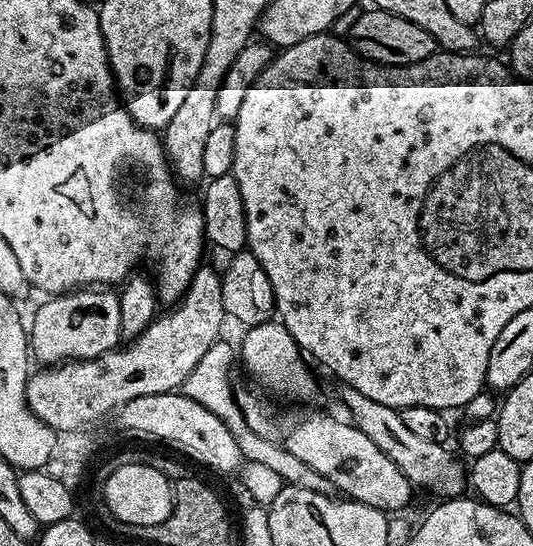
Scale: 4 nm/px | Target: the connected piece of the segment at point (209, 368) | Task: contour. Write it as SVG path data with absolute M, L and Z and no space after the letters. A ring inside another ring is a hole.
M226 339L216 341L210 349L203 355L198 367L194 369L184 381L182 391L188 398L194 399L196 403L201 403L202 407L214 412L226 423L228 430L234 435L235 441L239 445L241 456L245 462L262 464L272 469L280 475L282 481L287 485L302 487L303 490L315 491L327 497L337 496L338 490L334 483L330 482L326 476L314 471L312 467L295 458L286 451L279 442L272 442L271 438L264 438L258 435L246 423L245 416L242 415L241 407L236 399L236 387L232 385L230 377L232 373L232 363L236 361L235 348L226 342Z

